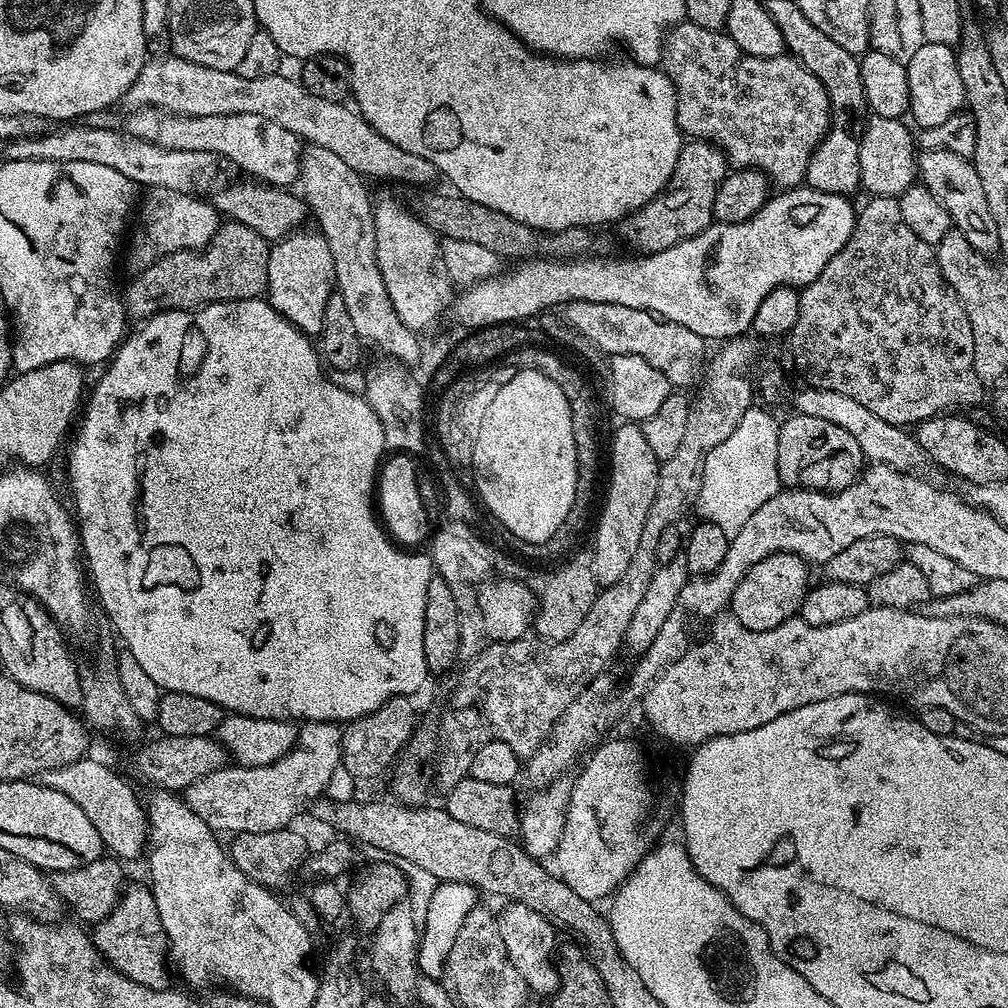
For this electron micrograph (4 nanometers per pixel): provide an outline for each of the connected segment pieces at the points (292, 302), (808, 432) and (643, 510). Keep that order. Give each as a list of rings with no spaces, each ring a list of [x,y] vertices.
[[[297,231],[285,240],[277,240],[268,250],[268,290],[266,299],[298,331],[309,338],[319,337],[322,318],[329,298],[334,294],[334,262],[330,246],[315,231]]]
[[[792,414],[788,421],[780,424],[778,434],[778,474],[785,489],[819,489],[831,493],[848,487],[866,467],[866,461],[854,434],[846,434],[842,426],[826,422],[826,418],[810,418],[803,414]]]
[[[624,422],[612,436],[612,473],[608,476],[608,493],[604,496],[604,509],[600,512],[600,521],[596,524],[596,545],[590,548],[592,569],[597,585],[617,584],[630,566],[630,558],[638,550],[638,541],[642,538],[642,526],[646,526],[646,514],[650,514],[650,505],[654,494],[658,494],[658,474],[661,461],[654,458],[640,424]]]

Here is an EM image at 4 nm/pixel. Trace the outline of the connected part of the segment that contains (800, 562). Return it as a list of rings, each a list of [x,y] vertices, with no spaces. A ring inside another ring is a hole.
[[[776,552],[762,558],[733,590],[731,615],[736,616],[746,630],[755,632],[774,630],[774,626],[793,619],[799,613],[800,603],[810,587],[808,569],[809,565],[802,557],[790,552]]]

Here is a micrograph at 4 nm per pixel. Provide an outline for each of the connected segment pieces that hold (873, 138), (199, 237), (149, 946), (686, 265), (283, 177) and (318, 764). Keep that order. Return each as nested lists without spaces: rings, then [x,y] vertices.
[[[869,115],[864,132],[860,136],[858,162],[860,163],[860,183],[869,197],[899,196],[918,180],[918,144],[914,132],[904,125],[903,119],[882,118]]]
[[[154,188],[147,195],[138,208],[140,221],[137,222],[136,229],[134,224],[126,244],[128,264],[132,270],[149,268],[155,260],[169,256],[171,252],[190,252],[205,248],[220,229],[222,217],[217,212],[215,203],[207,199],[169,188]]]
[[[147,883],[132,884],[119,893],[112,905],[112,913],[99,920],[91,929],[92,945],[100,951],[108,963],[115,966],[130,982],[148,986],[150,990],[169,987],[168,972],[164,967],[170,964],[170,949],[166,930],[162,930],[162,918],[158,918],[158,906]]]
[[[807,186],[790,188],[776,195],[773,195],[767,200],[746,222],[738,222],[737,224],[713,222],[706,230],[694,234],[694,238],[686,238],[682,242],[678,242],[678,246],[670,246],[670,250],[637,255],[635,257],[637,260],[603,260],[602,257],[596,256],[597,254],[591,255],[589,258],[577,258],[575,260],[554,260],[551,258],[521,259],[517,263],[520,265],[513,272],[501,271],[499,274],[490,277],[489,280],[480,280],[476,284],[467,285],[461,291],[464,293],[461,296],[459,293],[455,297],[450,312],[456,315],[458,323],[465,324],[465,329],[475,330],[477,328],[484,328],[487,324],[524,322],[527,321],[527,316],[533,316],[533,318],[539,317],[545,310],[559,309],[559,304],[561,306],[567,306],[573,300],[581,300],[582,302],[606,302],[614,306],[630,306],[634,310],[651,312],[652,315],[659,316],[662,320],[669,320],[675,324],[686,326],[686,330],[694,330],[694,334],[701,336],[705,342],[712,342],[712,340],[716,340],[715,342],[723,342],[733,338],[743,337],[745,335],[744,331],[747,333],[751,329],[754,314],[758,314],[758,306],[762,306],[762,298],[766,298],[766,294],[770,294],[770,290],[774,290],[775,288],[796,288],[797,286],[814,282],[814,278],[818,278],[818,274],[822,274],[822,270],[826,270],[826,262],[830,262],[830,258],[834,258],[834,254],[838,254],[838,250],[842,250],[842,246],[846,246],[846,242],[856,226],[857,209],[855,207],[852,208],[851,203],[853,201],[847,196],[826,194],[825,192],[819,192]]]
[[[141,106],[127,113],[127,131],[163,148],[202,150],[224,156],[244,174],[276,186],[292,186],[300,174],[301,141],[290,130],[258,118],[258,114],[226,114],[225,116],[178,116],[158,108]]]
[[[310,720],[301,723],[298,728],[298,739],[295,748],[291,748],[282,759],[270,766],[254,766],[242,768],[239,766],[225,766],[217,771],[198,778],[189,788],[182,792],[182,799],[206,826],[210,826],[217,834],[235,834],[239,832],[266,832],[287,828],[293,822],[296,811],[300,807],[311,805],[329,791],[332,777],[337,775],[341,767],[340,737],[342,728],[339,723],[331,720]]]

